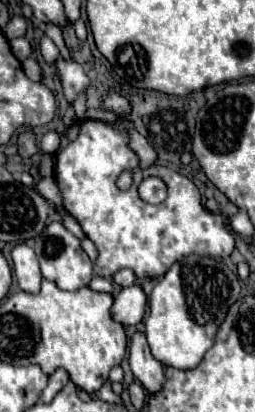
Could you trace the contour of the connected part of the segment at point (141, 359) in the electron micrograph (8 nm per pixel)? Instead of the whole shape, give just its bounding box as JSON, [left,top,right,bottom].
[129,333,165,393]

